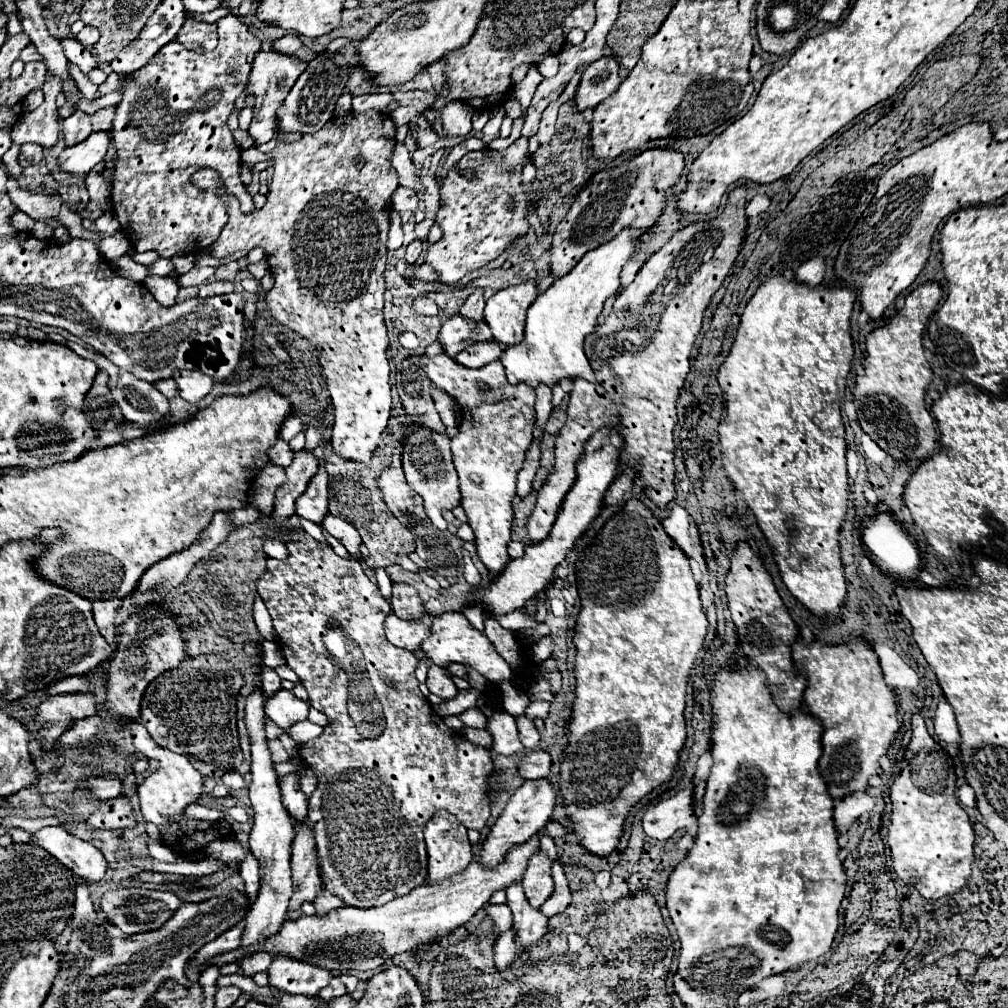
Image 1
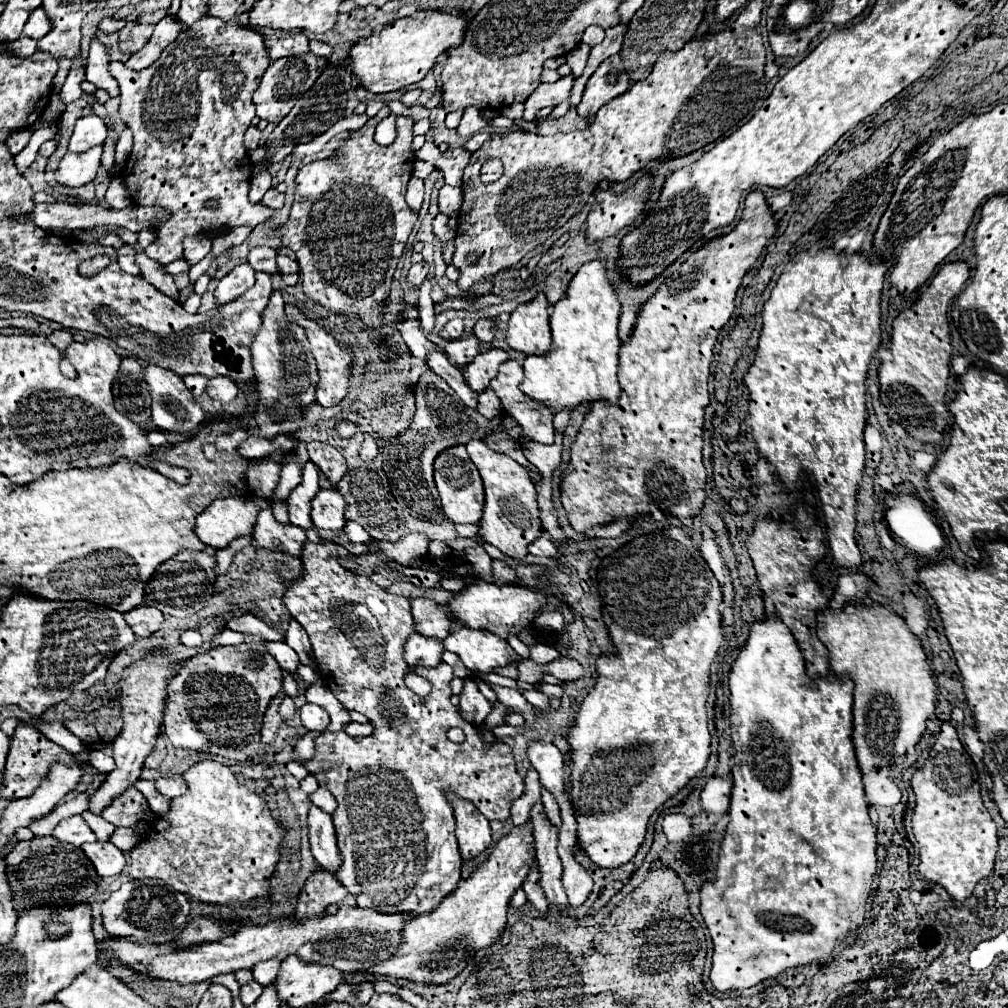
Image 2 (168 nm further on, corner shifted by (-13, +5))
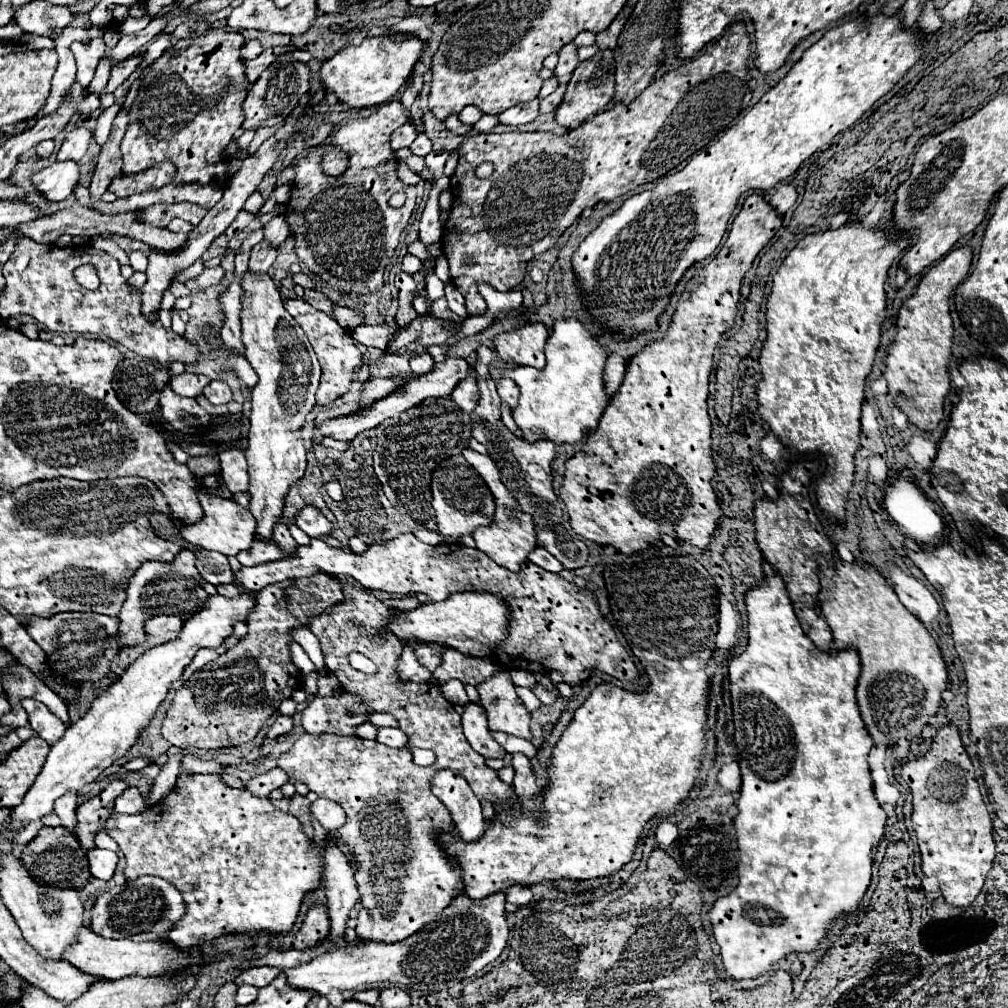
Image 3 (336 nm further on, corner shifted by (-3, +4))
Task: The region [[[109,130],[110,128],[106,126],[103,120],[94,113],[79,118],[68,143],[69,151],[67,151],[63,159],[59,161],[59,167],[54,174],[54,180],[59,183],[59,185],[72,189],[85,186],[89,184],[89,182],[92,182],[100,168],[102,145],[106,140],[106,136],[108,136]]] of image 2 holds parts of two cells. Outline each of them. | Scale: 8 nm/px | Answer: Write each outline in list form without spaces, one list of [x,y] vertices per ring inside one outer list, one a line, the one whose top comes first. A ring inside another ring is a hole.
[[[94,113],[82,116],[75,124],[75,130],[71,136],[68,149],[73,153],[90,150],[95,146],[103,145],[110,128]]]
[[[102,145],[80,153],[67,151],[59,161],[54,180],[59,185],[72,189],[89,184],[97,176],[101,155]]]

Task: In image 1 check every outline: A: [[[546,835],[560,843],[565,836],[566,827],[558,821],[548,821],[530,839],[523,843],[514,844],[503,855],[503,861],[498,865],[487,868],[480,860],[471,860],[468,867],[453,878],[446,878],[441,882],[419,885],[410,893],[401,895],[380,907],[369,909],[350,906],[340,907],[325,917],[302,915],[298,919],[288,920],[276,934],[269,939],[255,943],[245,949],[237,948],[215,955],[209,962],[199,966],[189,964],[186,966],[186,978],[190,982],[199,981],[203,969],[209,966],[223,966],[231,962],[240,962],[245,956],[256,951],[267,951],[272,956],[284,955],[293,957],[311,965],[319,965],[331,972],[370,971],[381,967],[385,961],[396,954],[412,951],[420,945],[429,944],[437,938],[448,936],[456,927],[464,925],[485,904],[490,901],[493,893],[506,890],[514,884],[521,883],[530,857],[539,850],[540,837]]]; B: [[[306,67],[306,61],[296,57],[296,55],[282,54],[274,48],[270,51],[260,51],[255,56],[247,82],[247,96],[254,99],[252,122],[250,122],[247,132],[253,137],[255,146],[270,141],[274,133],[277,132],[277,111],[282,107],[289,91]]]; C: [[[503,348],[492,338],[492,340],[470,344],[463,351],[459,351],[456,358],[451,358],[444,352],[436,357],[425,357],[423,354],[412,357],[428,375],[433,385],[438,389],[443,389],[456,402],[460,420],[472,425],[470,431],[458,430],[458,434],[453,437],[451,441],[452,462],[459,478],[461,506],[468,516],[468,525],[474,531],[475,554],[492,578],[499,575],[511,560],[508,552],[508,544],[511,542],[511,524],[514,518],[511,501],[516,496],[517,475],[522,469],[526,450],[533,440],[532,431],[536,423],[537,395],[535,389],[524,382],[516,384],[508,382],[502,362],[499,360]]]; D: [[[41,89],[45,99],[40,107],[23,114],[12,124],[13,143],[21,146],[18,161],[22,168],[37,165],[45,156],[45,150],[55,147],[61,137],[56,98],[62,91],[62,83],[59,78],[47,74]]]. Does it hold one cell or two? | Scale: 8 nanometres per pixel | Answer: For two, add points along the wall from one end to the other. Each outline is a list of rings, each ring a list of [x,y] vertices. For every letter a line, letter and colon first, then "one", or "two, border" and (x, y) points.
A: one
B: one
C: two, border (455, 358), (457, 362), (470, 368), (477, 368), (492, 360), (498, 360)
D: two, border (21, 146), (29, 141), (35, 142), (45, 149)

